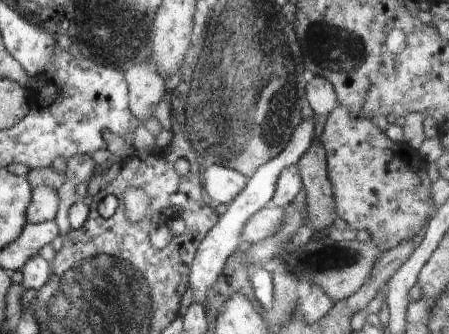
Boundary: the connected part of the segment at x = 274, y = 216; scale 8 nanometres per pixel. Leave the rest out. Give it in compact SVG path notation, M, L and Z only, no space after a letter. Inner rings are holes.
M268 206L260 208L244 224L244 229L240 234L241 241L248 241L248 243L253 244L269 235L274 235L280 227L282 217L283 209L281 208Z

